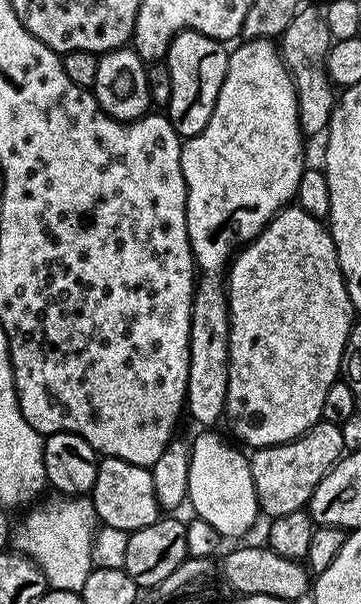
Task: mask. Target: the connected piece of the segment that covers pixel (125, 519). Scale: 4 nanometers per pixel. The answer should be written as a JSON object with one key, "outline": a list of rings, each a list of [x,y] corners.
{"outline":[[[105,456],[100,459],[97,482],[93,482],[89,499],[95,508],[98,523],[108,524],[113,531],[123,532],[122,534],[130,534],[145,526],[153,526],[153,522],[161,518],[150,468],[130,464],[121,458]]]}

